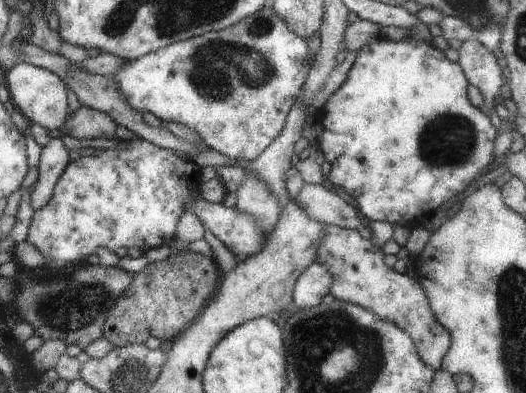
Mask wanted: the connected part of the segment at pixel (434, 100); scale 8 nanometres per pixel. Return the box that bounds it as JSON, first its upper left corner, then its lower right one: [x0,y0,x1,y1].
[318,35,499,226]

